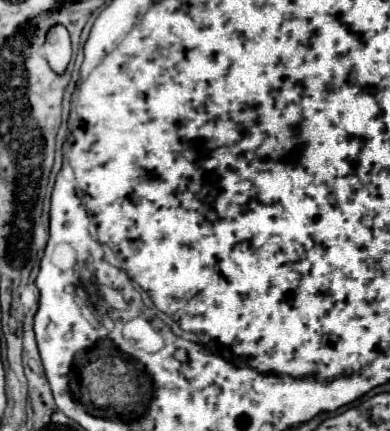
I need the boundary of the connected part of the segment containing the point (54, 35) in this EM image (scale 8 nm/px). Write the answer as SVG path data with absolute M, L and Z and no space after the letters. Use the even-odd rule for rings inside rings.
M56 23L48 33L46 33L46 61L56 73L64 73L70 57L72 57L72 47L70 47L70 35L64 25Z

